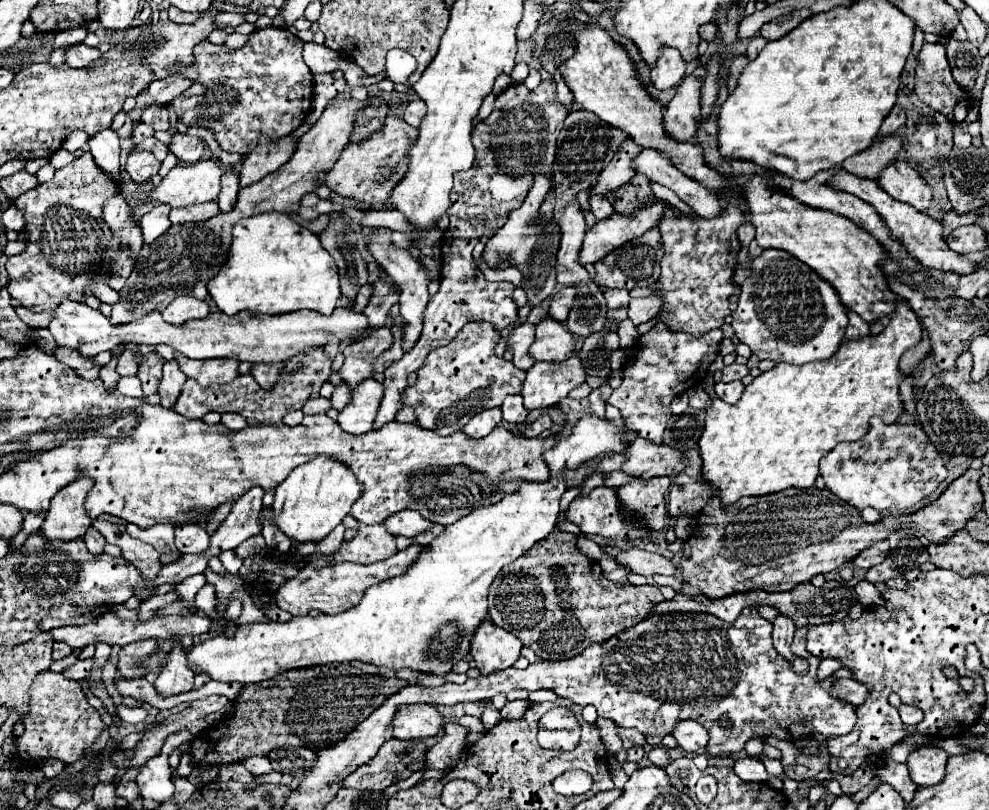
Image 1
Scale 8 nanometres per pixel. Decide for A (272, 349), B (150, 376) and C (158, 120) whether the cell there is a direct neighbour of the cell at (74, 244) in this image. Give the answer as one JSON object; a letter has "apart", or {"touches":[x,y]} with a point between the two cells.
{"A":{"touches":[68,299]},"B":"apart","C":"apart"}

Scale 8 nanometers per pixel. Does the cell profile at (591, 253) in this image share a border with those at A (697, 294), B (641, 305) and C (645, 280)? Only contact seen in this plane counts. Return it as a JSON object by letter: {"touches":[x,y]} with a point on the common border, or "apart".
{"A":{"touches":[662,215]},"B":"apart","C":{"touches":[623,244]}}

